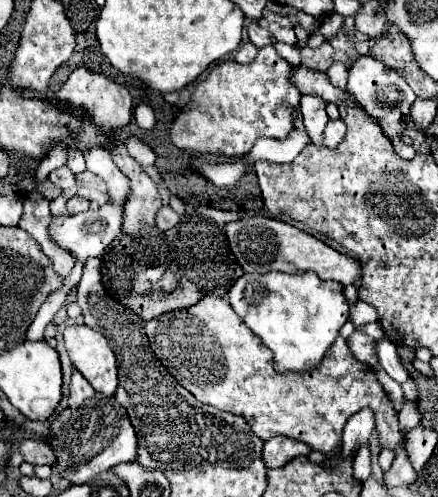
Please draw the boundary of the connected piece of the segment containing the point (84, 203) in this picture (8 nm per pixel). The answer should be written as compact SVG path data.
M74 196L66 202L66 212L68 214L78 214L78 212L84 212L84 210L88 210L88 200L86 198Z

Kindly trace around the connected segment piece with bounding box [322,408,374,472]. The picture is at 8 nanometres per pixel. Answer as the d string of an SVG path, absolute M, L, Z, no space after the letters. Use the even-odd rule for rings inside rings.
M362 408L360 412L356 412L356 414L354 414L352 418L348 418L348 422L346 422L344 438L342 438L342 440L344 440L344 446L342 446L340 456L324 460L324 462L322 462L322 468L328 470L328 472L332 472L340 462L344 462L346 458L354 456L354 454L360 450L360 446L364 446L364 444L368 442L372 430L374 430L374 414L372 414L370 408Z

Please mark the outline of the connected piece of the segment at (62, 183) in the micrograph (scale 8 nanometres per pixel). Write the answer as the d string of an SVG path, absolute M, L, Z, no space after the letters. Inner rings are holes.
M62 166L60 170L50 172L48 180L50 180L52 184L56 184L58 188L62 188L62 190L68 190L68 188L72 188L72 186L74 186L74 174L70 172L70 168L68 168L68 166Z

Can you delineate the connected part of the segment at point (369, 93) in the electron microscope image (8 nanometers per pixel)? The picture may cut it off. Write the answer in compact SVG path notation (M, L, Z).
M360 56L354 62L354 66L350 68L348 92L352 92L356 96L356 100L368 110L368 114L380 118L384 134L392 138L394 150L396 150L396 154L400 158L410 160L412 156L416 156L412 146L404 146L398 140L404 134L404 128L400 128L400 118L402 118L402 114L406 116L410 112L410 106L416 100L416 94L414 94L414 90L408 86L408 82L396 70L388 70L388 66L384 66L380 60L372 58L372 56Z

